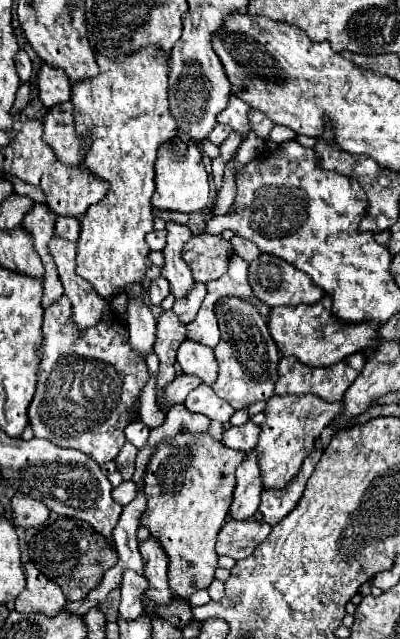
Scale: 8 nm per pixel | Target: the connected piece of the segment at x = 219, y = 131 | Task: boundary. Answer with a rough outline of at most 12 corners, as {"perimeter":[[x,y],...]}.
{"perimeter":[[216,124],[208,140],[220,146],[232,128]]}

